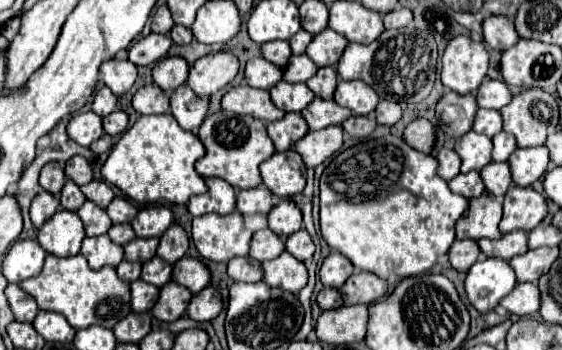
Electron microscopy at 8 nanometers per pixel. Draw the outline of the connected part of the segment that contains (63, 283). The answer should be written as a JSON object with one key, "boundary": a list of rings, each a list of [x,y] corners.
{"boundary":[[[48,254],[42,272],[34,278],[22,280],[20,288],[38,302],[40,310],[62,314],[70,322],[70,326],[76,330],[88,328],[94,324],[112,330],[114,324],[130,312],[130,286],[118,278],[112,266],[90,270],[82,254],[72,258],[56,258]]]}

